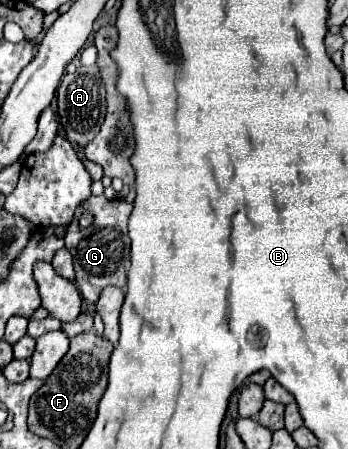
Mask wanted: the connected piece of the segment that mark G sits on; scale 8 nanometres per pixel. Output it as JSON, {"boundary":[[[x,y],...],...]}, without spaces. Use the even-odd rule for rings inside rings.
{"boundary":[[[90,195],[78,207],[78,211],[96,213],[96,221],[88,229],[80,229],[78,215],[76,215],[66,231],[64,241],[66,241],[66,249],[74,257],[76,285],[80,287],[82,297],[88,303],[96,303],[106,285],[114,285],[114,287],[126,285],[126,261],[130,257],[130,239],[128,239],[126,225],[128,225],[128,217],[132,213],[132,205],[122,201],[122,199],[108,201],[104,195],[98,195],[98,197]]]}

